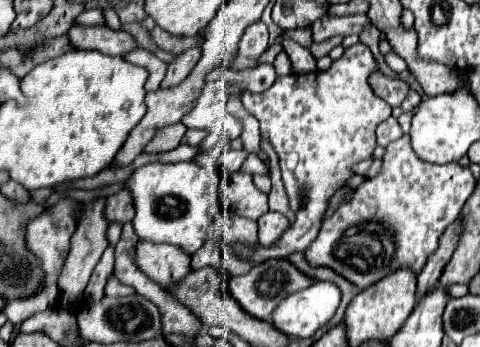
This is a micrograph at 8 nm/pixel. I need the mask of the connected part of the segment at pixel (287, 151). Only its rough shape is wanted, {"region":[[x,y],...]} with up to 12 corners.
{"region":[[362,42],[324,72],[244,92],[296,222],[256,262],[306,250],[392,106]]}

